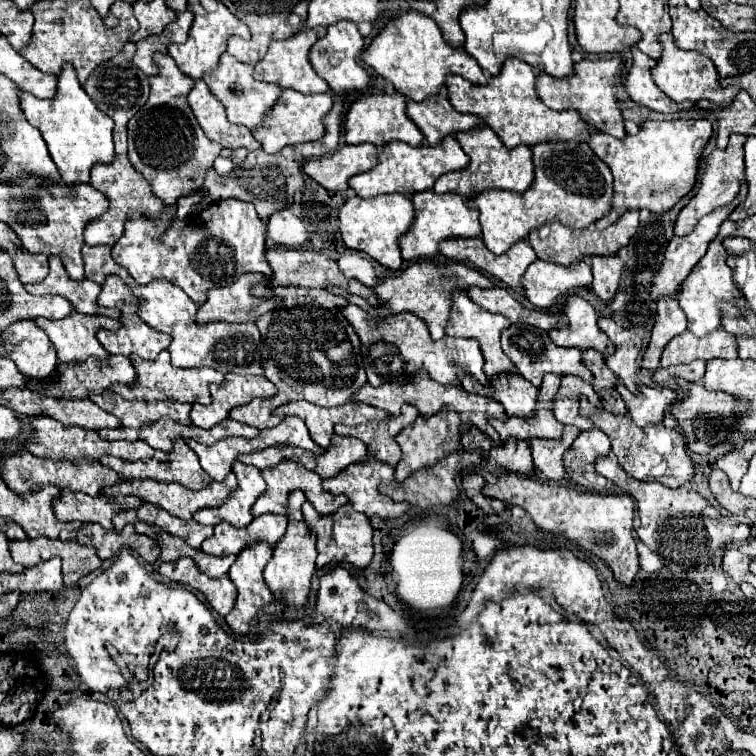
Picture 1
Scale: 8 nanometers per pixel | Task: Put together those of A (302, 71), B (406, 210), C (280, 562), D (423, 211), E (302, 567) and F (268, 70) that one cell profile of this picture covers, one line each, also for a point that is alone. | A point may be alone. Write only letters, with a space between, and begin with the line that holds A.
A F
B
C E
D

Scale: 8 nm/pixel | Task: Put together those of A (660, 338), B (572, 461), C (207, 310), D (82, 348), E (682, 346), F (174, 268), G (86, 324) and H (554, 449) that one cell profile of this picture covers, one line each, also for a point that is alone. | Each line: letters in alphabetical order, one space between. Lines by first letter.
A
B
C
D G
E
F
H

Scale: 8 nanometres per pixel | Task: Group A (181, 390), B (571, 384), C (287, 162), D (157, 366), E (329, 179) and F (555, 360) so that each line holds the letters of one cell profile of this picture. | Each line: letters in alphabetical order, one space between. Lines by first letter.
A D
B
C
E
F

